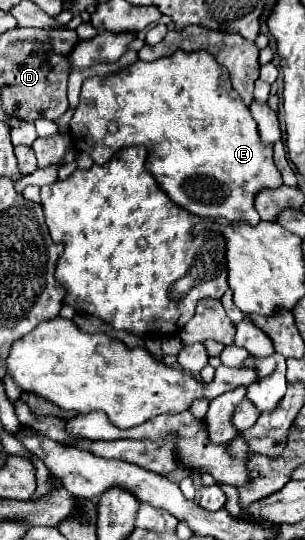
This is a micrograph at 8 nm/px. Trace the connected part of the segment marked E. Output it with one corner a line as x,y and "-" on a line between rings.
206,50
174,52
170,58
158,62
138,60
130,68
108,78
88,78
82,84
80,104
70,120
70,134
78,152
86,152
96,164
106,164
118,150
134,146
148,148
148,170
154,174
158,186
182,208
200,218
226,218
230,222
246,222
256,226
260,222
254,210
254,196
268,188
280,188
282,176
272,160
272,146
260,140
256,122
230,86
228,70
220,66

